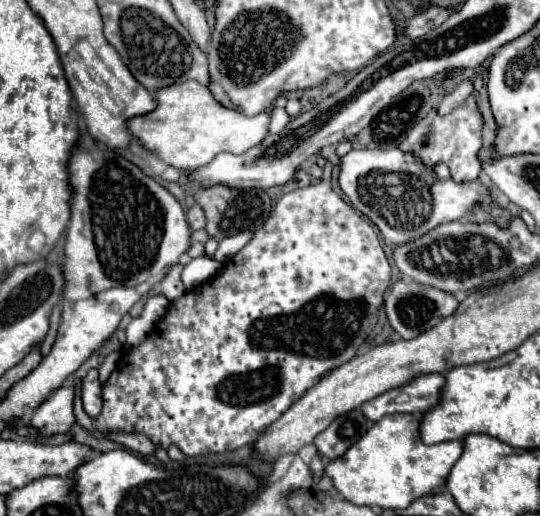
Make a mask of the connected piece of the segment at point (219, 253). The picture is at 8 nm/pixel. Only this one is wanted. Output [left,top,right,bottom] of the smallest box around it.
[213,231,253,263]

